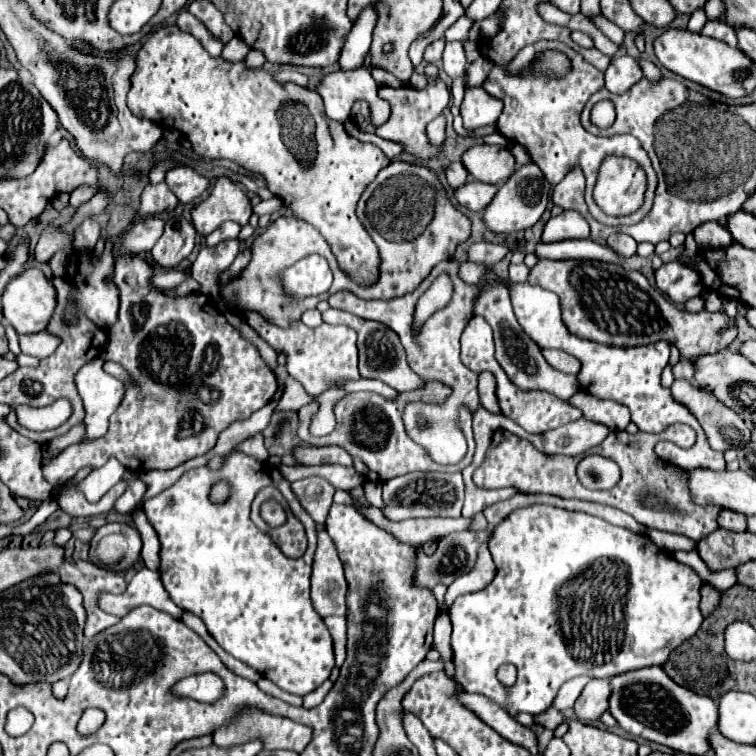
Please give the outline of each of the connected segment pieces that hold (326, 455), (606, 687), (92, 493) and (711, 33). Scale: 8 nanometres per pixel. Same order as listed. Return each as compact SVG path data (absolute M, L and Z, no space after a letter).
M304 445L304 449L294 449L294 457L300 465L320 465L320 463L342 463L350 465L348 453L340 447L312 447Z
M592 679L574 705L574 713L584 723L600 721L602 713L608 711L610 697L610 681L608 679Z
M110 457L104 467L92 471L78 487L82 489L82 493L86 495L86 499L90 503L98 503L102 499L102 495L108 493L120 481L124 471L126 471L124 465L120 465L120 461Z
M708 21L704 27L702 27L702 31L700 31L702 35L706 35L706 37L712 37L712 39L718 39L718 41L724 41L724 43L728 43L730 47L738 47L738 39L736 39L736 29L734 27L728 27L726 23L722 23L722 21Z

